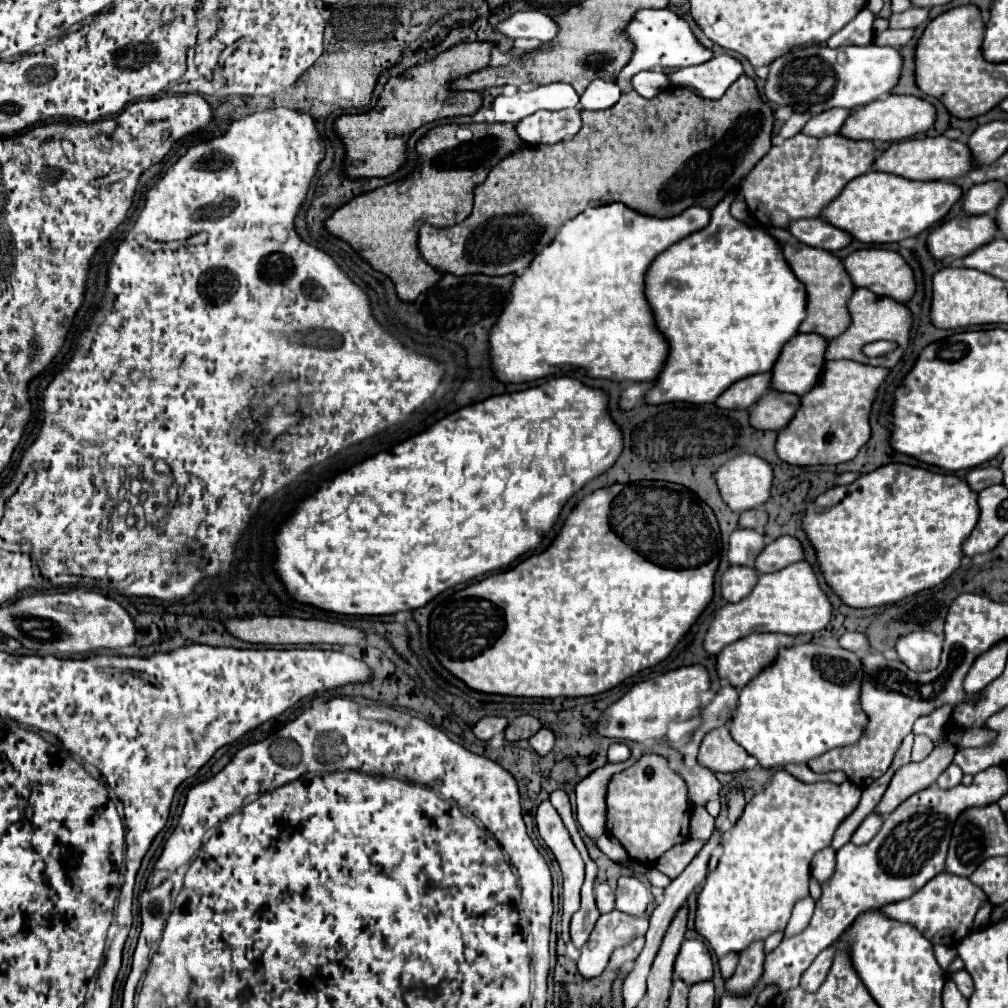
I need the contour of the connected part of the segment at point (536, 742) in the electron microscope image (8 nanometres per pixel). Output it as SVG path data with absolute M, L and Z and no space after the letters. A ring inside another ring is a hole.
M543 728L543 730L539 730L535 736L529 738L529 744L531 744L531 748L533 748L539 756L545 756L545 754L551 752L551 748L553 748L553 744L555 744L555 736L553 736L553 732L551 732L549 728Z

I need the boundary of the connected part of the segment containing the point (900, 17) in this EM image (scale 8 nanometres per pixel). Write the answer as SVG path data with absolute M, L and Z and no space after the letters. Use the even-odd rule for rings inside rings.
M913 6L901 14L893 14L889 18L889 28L917 28L919 24L923 24L929 18L929 10L927 8L919 8Z

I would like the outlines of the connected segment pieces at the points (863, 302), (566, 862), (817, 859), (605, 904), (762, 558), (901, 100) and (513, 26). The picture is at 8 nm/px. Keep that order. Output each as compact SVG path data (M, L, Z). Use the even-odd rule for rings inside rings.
M857 288L855 294L851 296L851 300L849 300L849 312L851 312L851 318L853 318L851 326L839 338L831 340L831 344L827 348L827 360L849 358L849 360L871 364L871 366L893 368L901 360L905 348L909 346L909 334L911 334L911 326L913 326L911 310L897 300L891 300L887 296L873 296L867 288ZM875 340L893 340L899 346L891 354L885 354L885 356L879 356L879 358L867 358L863 354L863 346L869 344L869 342L875 342Z
M549 800L539 804L537 814L535 814L535 822L537 822L537 830L539 830L541 838L545 840L545 844L555 854L555 858L557 858L557 862L561 866L561 872L563 872L563 940L565 940L565 944L571 944L569 922L571 922L571 916L579 910L579 890L581 890L581 884L583 884L583 858L581 858L579 850L575 848L575 844L571 842L571 836L569 836L567 828L559 820L559 814L551 806Z
M831 846L823 848L821 852L817 852L813 856L813 862L811 862L811 876L819 882L819 884L825 884L835 872L835 850Z
M599 884L595 888L595 898L597 898L597 908L601 914L615 910L615 894L607 884Z
M781 536L765 546L765 550L755 560L755 570L759 574L777 572L805 558L803 544L795 536Z
M889 94L883 100L875 100L871 104L861 106L851 118L845 120L841 134L851 138L851 140L887 140L887 142L897 142L911 138L915 134L927 132L937 120L937 108L917 96L899 96L899 94Z
M517 12L497 26L509 38L537 38L541 42L551 42L557 36L557 24L551 16L543 12Z

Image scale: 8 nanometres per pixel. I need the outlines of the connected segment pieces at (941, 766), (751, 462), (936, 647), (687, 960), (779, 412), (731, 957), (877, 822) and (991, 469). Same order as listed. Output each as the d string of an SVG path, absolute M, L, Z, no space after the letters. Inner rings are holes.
M951 742L937 746L925 760L921 762L909 762L903 768L895 772L891 778L891 784L887 792L883 794L881 802L877 804L877 812L887 816L893 812L907 796L921 792L923 788L929 788L931 784L937 782L937 778L943 774L943 770L951 764L955 754L955 746Z
M739 454L715 474L721 498L735 512L763 506L771 498L773 466L751 454Z
M911 632L897 642L895 650L907 668L925 672L939 666L941 646L941 640L933 632Z
M685 940L675 960L675 974L687 984L711 980L713 962L707 946L701 940Z
M769 390L753 408L751 408L751 426L759 430L781 430L791 422L799 410L799 396L789 392Z
M731 952L731 954L727 954L727 956L723 956L723 958L719 960L719 968L721 968L723 980L729 980L729 978L733 976L733 972L735 972L735 968L737 968L737 962L739 962L739 956L737 956L735 952Z
M877 812L869 814L869 816L863 820L863 824L855 830L855 834L853 834L851 842L853 842L853 844L857 844L857 846L859 846L859 844L869 842L869 840L879 832L881 824L883 824L883 816L879 816Z
M979 466L979 468L973 468L969 474L967 474L967 484L971 486L971 490L975 492L981 492L983 488L989 488L993 484L1001 484L1003 480L1003 470L1001 468L995 468L995 466Z

